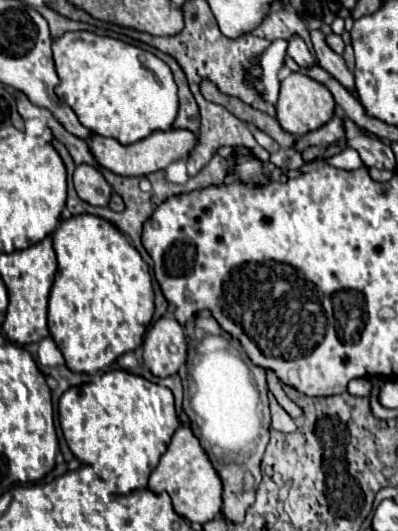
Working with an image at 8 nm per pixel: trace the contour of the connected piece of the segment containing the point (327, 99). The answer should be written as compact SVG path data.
M292 73L290 77L286 77L282 81L280 99L276 103L276 117L278 117L284 131L288 131L296 137L302 137L304 133L314 131L314 129L322 127L324 123L328 123L334 115L334 107L336 107L334 97L322 83L310 79L304 73Z

